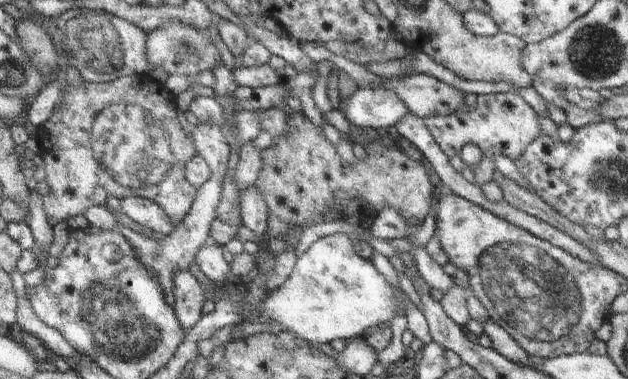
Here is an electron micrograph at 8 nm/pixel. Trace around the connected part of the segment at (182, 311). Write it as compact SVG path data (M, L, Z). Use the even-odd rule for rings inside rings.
M190 270L181 271L175 275L174 297L175 303L171 306L186 330L193 329L203 319L203 305L207 298L204 285L195 279Z

